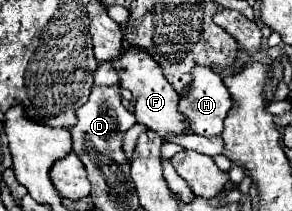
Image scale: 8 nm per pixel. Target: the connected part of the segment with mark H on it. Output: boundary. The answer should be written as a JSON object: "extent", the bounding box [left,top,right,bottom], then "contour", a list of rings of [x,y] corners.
{"extent":[179,65,233,135],"contour":[[[199,65],[193,69],[191,85],[191,91],[181,97],[179,111],[189,119],[189,127],[195,135],[221,135],[223,121],[233,109],[233,99],[227,87],[213,69]]]}

